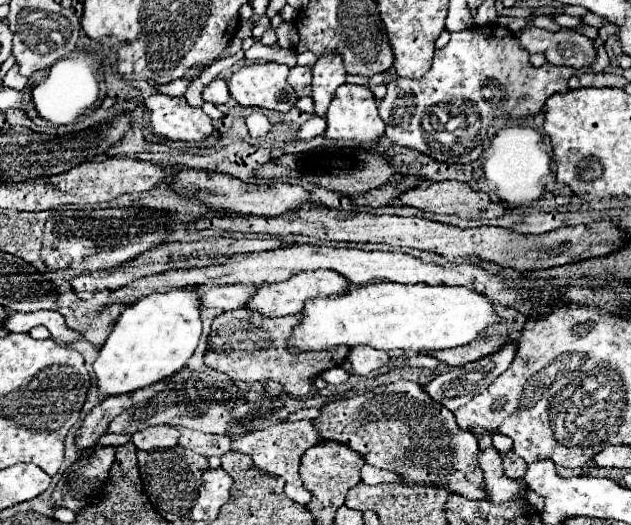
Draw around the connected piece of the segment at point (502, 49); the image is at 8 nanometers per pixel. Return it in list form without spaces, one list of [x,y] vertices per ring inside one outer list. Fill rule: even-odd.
[[[473,25],[451,33],[451,41],[435,51],[433,65],[421,79],[399,77],[391,81],[379,105],[379,117],[385,121],[385,135],[393,143],[431,155],[429,143],[425,143],[425,131],[421,131],[421,119],[425,119],[429,107],[467,99],[475,103],[475,111],[481,115],[481,127],[489,127],[493,119],[517,119],[539,113],[553,93],[565,93],[569,89],[567,81],[573,73],[573,67],[533,67],[529,53],[523,51],[519,39],[503,25]]]

